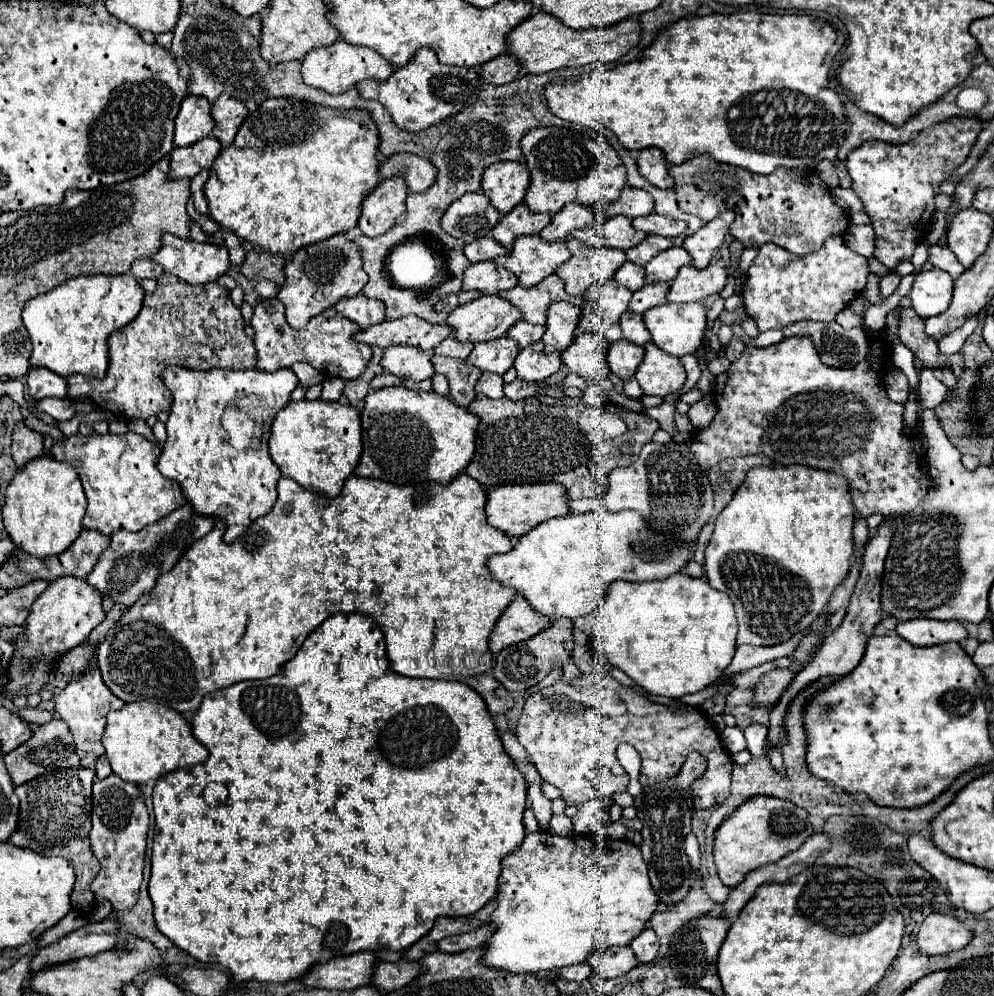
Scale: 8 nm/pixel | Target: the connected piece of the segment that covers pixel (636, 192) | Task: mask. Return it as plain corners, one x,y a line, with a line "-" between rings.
625,186
619,200
609,204
609,208
607,208
607,216
623,214
627,218
645,216
645,214
651,214
651,212
653,212
651,194
641,190
641,188
633,188
633,186

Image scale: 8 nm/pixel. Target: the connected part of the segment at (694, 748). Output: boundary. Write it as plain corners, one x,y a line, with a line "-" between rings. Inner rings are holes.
581,676
573,682
559,682
561,686
545,688
527,698
523,714
517,724
517,740
529,752
531,762
535,764
541,778
563,792
563,800
567,804
579,804
591,798
609,798
615,792
623,792
629,784
627,772
621,768
615,750
621,742
629,742
641,756
641,774
639,782
643,786
663,782
679,774
689,752
699,752
707,760
707,770
701,779
692,785
693,810
707,810
719,806
729,796
731,786
731,756
723,746
723,740
715,726
711,724
707,714
701,714
699,708
693,706
663,706
655,704
635,690
625,688
615,682
613,676

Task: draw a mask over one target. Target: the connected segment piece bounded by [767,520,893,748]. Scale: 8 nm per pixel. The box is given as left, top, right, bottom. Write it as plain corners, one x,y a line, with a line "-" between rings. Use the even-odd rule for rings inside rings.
885,520
885,524
879,526
877,534
867,542
865,548
865,558
863,558
863,570
861,576
857,580
855,592
851,596
851,604
847,608
847,614
841,622
841,626
837,630
833,630
827,638
823,638
823,644
819,648
819,654
815,652
815,656
809,660
809,664
799,670
795,674
795,678
791,680
791,684
787,686
787,692
781,694
779,702
773,706
771,710
771,718
769,718
769,734
767,734
767,748
773,746
783,746
783,742
787,742
787,732
785,732
785,714
789,710
789,704
795,700
795,696
805,690
807,686
811,686
813,682
821,680
821,678
829,678
831,682
837,682
839,678
851,674
851,670
855,670
855,666
861,662
865,648
867,648
867,640
875,634
875,626
881,622
883,618
883,610
881,610
881,602
879,602
879,594
881,594
881,576
883,576
883,562
889,550
889,542
891,542
891,520

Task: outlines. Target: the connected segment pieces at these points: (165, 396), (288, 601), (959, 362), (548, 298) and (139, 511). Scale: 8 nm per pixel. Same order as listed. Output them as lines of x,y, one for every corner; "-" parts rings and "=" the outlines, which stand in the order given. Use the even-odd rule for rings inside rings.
161,274
157,278
157,288
155,292
145,294
143,298
143,308
137,314
137,318
127,324
125,328
117,330
109,338
109,370
103,379
87,378
73,374
67,378
69,382
69,398
87,398
95,403
95,398
99,398
99,408
119,416
119,418
129,418
129,420
147,420
153,414
159,414
163,410
171,408
171,392
167,386
163,386
163,370
167,366
187,366
191,370
211,370
211,368
229,368
229,370
247,370
255,368
255,344
253,338
249,338
243,332
243,318
239,308
231,302
229,290
217,282
206,285
191,286
183,282
181,278
175,278
173,274
=
461,472
451,480
449,484
441,482
419,482
411,486
395,486
391,482
375,480
375,478
359,478
359,476
349,476
341,494
335,498
327,498
321,494
315,494
311,490
305,490
303,486
295,484
291,478
279,478
277,482
277,502
271,508
267,516
261,516
249,524
249,528
233,542
225,544
223,542
223,530
225,524
221,520
215,520
213,532
209,532
205,538
197,540
185,554
179,558
179,562
173,566
171,572
163,574
157,580
157,586
153,588
151,594
139,598
131,608
125,610
121,620
111,628
107,634
105,642
97,650
97,662
99,670
103,674
103,682
107,688
121,698
123,702
139,702
139,700
153,700
157,704
169,706
177,712
187,712
187,710
197,710
203,696
227,688
231,684
243,682
243,680
263,680
269,676
275,676
283,670
283,664
289,662
295,652
301,648
303,640
331,614
343,612
361,612
369,614
377,620
385,634
387,642
387,656
391,662
391,668
403,676
413,676
413,678
433,678
433,680
459,680
465,682
467,676
479,676
491,670
493,666
493,654
489,658
489,636
493,632
493,626
497,624
499,616
505,612
505,608
511,604
511,600
517,596
515,590
505,588
503,584
495,584
491,578
491,572
487,568
487,558
493,554
503,554
511,552
513,544
507,534
499,532
497,528
487,524
485,518
485,504
487,504
487,490
475,482
469,474
=
901,308
901,322
899,322
901,342
911,352
915,352
915,356
921,360
921,364
925,368
931,368
931,370
951,368
955,378
959,378
965,370
961,354
951,354
951,356
939,354
937,342
925,334
923,322
925,322
925,318
919,318
915,312
911,312
911,308
=
557,274
547,276
537,286
531,286
531,288
515,286
511,290
501,292
499,296
509,300
511,304
515,304
523,312
523,320
527,320
531,324
545,324
547,308
551,306
551,302
567,300
567,302
577,304
577,306
583,306
583,302
585,302
583,296
569,296
565,292
563,280
=
95,432
91,436
75,434
67,436
63,442
55,442
51,448
51,456
55,460
69,462
83,482
87,496
83,526
89,530
99,530
107,536
117,530
137,532
187,502
177,482
163,478
163,474
157,470
159,454
159,446
135,432
127,432
123,436

